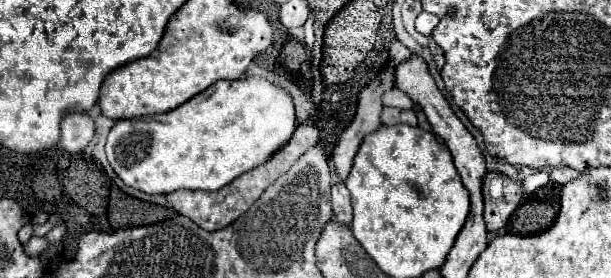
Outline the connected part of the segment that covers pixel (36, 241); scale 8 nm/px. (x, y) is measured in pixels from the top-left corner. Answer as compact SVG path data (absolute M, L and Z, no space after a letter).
M32 236L27 243L24 244L24 250L28 256L39 256L48 246L47 240L42 236Z

